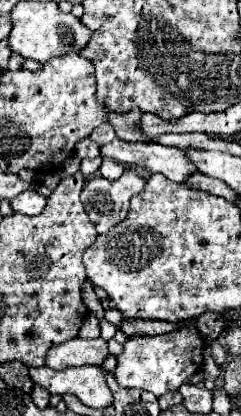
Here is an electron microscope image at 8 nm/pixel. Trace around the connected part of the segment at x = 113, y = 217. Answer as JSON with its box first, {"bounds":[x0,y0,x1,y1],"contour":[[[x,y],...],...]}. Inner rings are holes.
{"bounds":[82,169,146,233],"contour":[[[126,169],[116,181],[104,177],[86,181],[82,189],[82,203],[98,233],[108,233],[108,229],[128,215],[130,199],[144,189],[144,183],[146,181],[132,169]]]}

